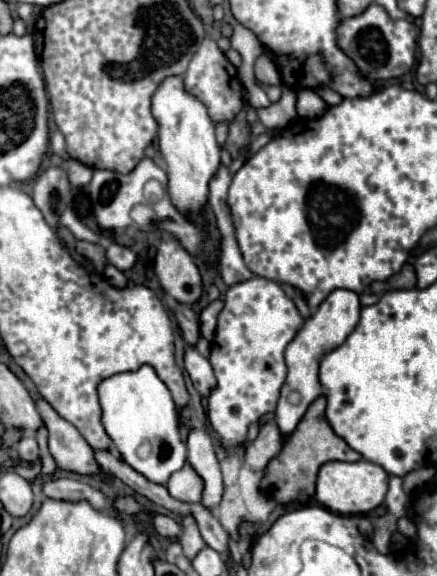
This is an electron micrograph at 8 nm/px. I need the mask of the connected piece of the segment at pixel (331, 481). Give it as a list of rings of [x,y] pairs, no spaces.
[[[359,459],[355,463],[343,463],[343,461],[331,461],[325,463],[319,469],[317,477],[317,501],[329,511],[339,513],[339,515],[357,515],[357,513],[367,513],[375,507],[379,507],[385,499],[389,487],[389,475],[383,471],[383,467]]]

